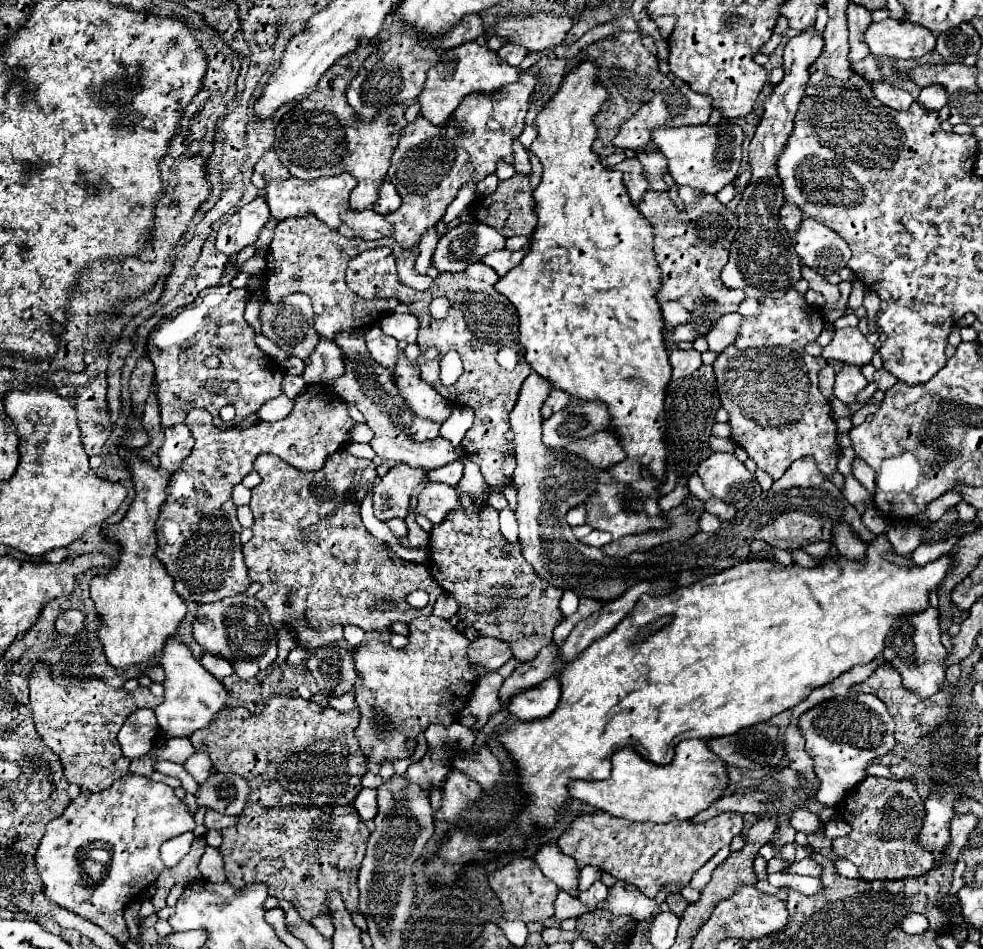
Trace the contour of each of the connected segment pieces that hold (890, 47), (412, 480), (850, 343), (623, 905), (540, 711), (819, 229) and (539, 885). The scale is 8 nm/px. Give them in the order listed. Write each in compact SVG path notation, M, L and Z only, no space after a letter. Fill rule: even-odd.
M887 18L869 26L865 32L865 42L873 56L917 60L935 48L935 34L921 24Z
M409 464L393 466L381 480L373 496L373 510L379 520L405 518L413 488L427 476L423 468Z
M841 328L835 330L835 338L829 346L823 348L825 360L841 360L847 364L865 366L871 362L875 354L875 346L867 342L867 338L861 334L859 328Z
M615 882L611 888L609 888L609 894L607 894L607 908L613 916L623 916L623 914L629 914L629 916L635 916L637 920L649 920L653 918L653 914L657 912L659 904L669 896L669 894L677 894L679 890L677 888L663 888L657 898L647 898L643 896L637 888L633 888L631 884L627 882Z
M551 676L549 680L543 680L539 686L521 692L521 696L513 696L507 708L521 722L547 718L555 710L559 696L561 696L561 684L555 676Z
M805 218L795 234L795 250L801 258L803 264L807 264L809 268L821 270L821 272L835 272L839 268L845 268L849 258L851 258L851 250L847 246L847 242L833 230L829 230L827 226L821 226L817 220L813 218Z
M513 858L509 866L489 874L489 884L501 900L503 918L505 920L523 920L527 922L543 922L553 916L553 902L557 898L557 886L543 876L539 866L527 858Z

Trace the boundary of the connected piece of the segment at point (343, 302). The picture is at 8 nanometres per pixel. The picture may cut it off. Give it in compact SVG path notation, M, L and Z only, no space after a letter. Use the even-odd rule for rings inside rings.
M307 214L301 218L289 218L277 224L273 232L273 242L267 252L267 298L269 300L281 300L287 294L303 292L311 298L313 310L315 310L315 328L321 338L333 338L341 330L361 330L369 324L377 324L379 318L387 312L391 312L399 300L365 300L353 294L345 284L345 268L351 258L357 254L371 250L375 246L389 246L395 252L397 268L399 268L399 280L415 290L429 290L433 280L427 276L421 276L415 270L415 260L419 256L419 246L413 248L401 248L393 238L381 238L373 242L363 240L349 240L341 236L337 230L331 230L329 226L321 224L317 216ZM299 276L299 280L295 280Z

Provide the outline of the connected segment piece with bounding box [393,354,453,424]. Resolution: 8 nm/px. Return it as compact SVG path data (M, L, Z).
M405 354L397 356L393 382L399 390L399 396L403 396L405 404L415 416L423 420L431 420L435 424L443 424L453 412L453 404L445 400L431 384L421 380L419 366L407 360Z

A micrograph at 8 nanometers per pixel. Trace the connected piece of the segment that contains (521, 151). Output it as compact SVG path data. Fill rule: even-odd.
M517 142L515 146L513 146L513 150L515 150L515 170L519 172L519 174L523 174L523 176L531 176L531 162L529 162L529 156L527 156L527 152L525 152L525 148L521 146L521 142Z

